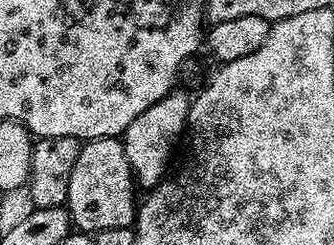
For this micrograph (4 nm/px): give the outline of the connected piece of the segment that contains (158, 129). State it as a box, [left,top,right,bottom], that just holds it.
[122,87,189,191]

